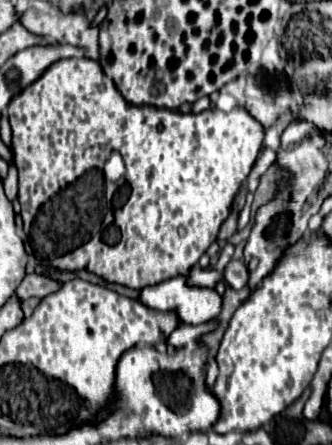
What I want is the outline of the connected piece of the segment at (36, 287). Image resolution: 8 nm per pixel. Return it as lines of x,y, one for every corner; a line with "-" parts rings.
34,273
34,275
26,275
22,279
22,283
16,289
16,297
18,297
18,301
24,301
28,297
40,297
42,299
56,289
60,289
58,281
52,281
52,279
46,279
42,275

